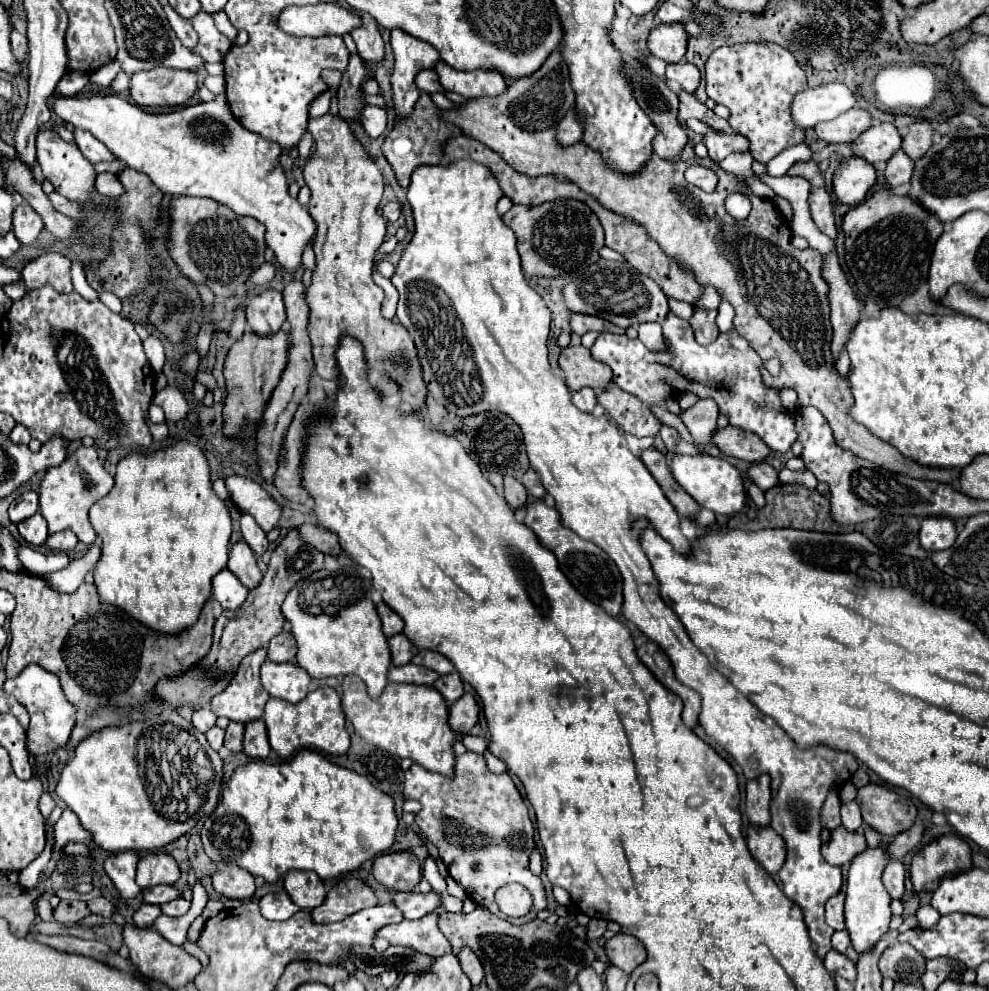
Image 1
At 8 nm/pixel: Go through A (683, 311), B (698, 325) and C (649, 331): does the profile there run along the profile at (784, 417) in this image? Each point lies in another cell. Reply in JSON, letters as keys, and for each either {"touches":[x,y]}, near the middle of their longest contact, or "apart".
{"A":{"touches":[678,316]},"B":{"touches":[695,337]},"C":{"touches":[651,349]}}

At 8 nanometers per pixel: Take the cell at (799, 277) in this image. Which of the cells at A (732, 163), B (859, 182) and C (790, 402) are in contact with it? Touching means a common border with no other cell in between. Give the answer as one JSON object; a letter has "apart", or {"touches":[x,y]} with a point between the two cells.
{"A":{"touches":[727,170]},"B":"apart","C":{"touches":[794,391]}}

